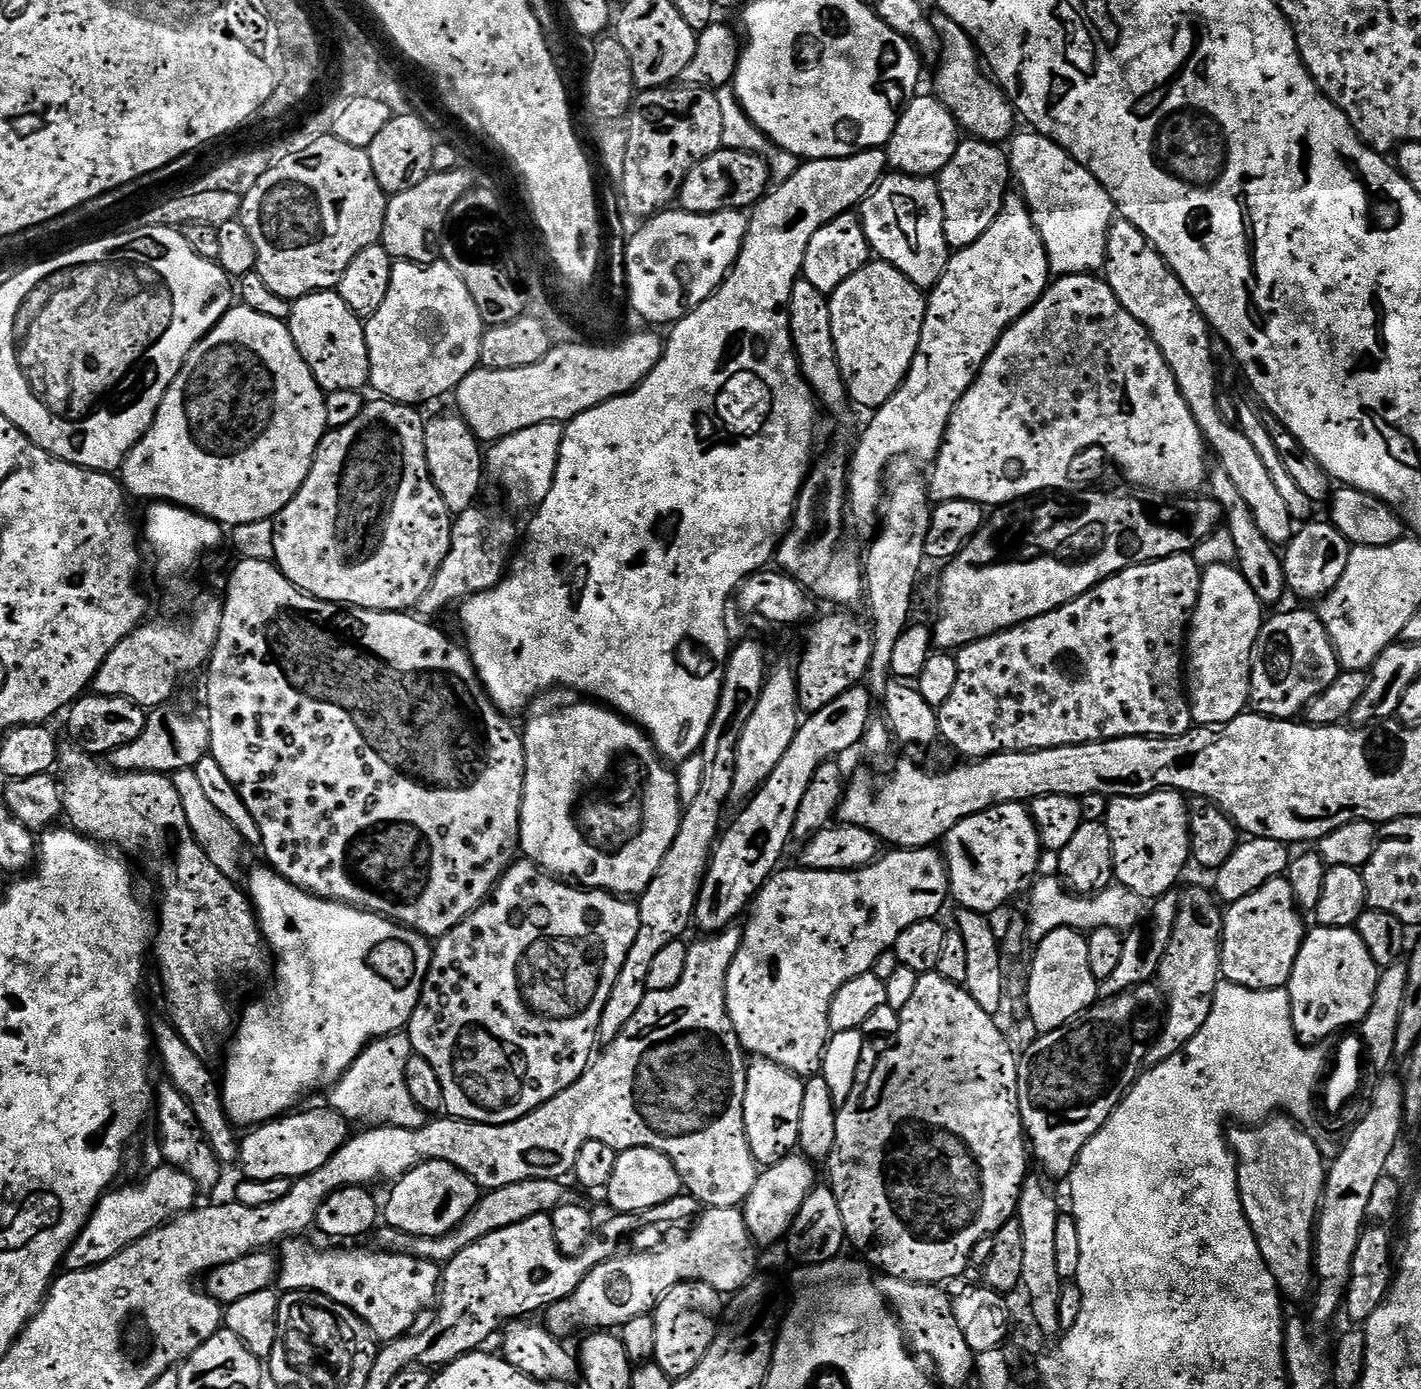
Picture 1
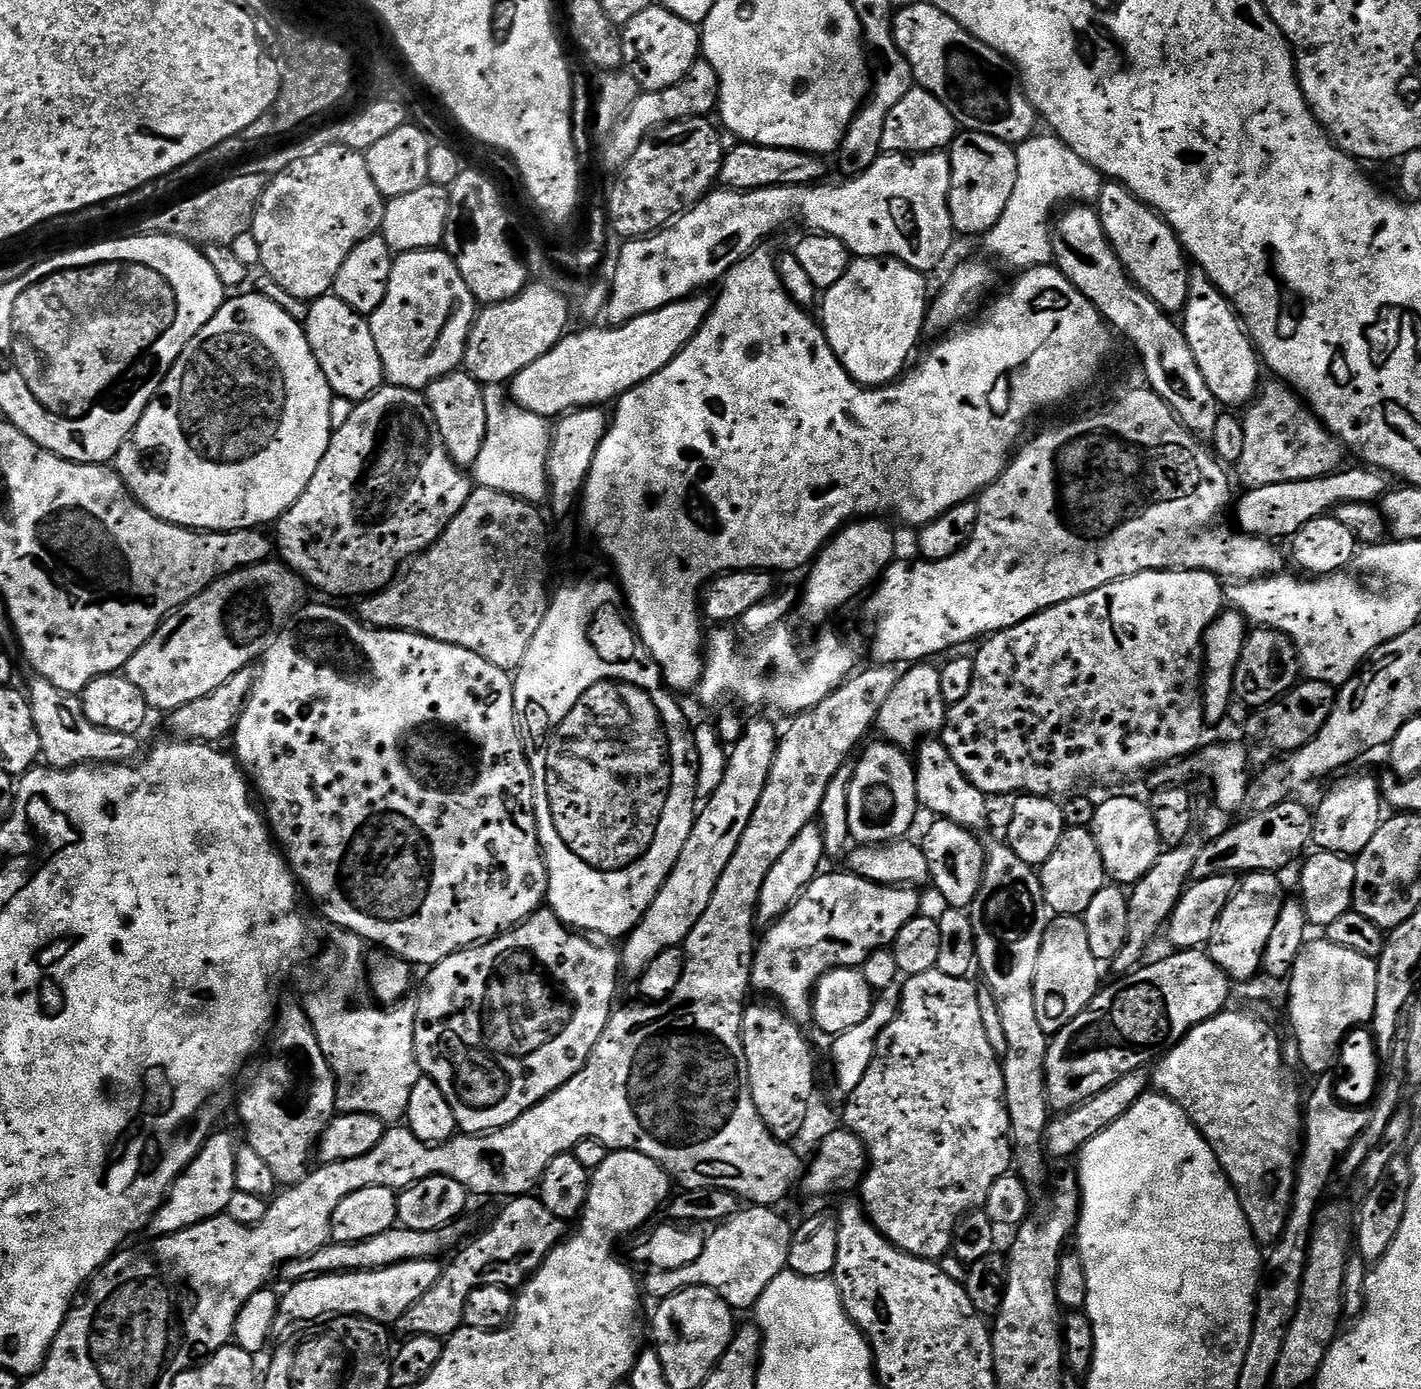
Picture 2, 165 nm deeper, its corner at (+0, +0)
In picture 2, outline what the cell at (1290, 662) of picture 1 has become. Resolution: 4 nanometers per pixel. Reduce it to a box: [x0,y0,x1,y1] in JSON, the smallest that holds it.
[1234,628,1301,710]

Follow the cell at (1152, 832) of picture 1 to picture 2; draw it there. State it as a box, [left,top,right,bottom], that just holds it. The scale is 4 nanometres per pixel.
[1091,796,1162,886]

